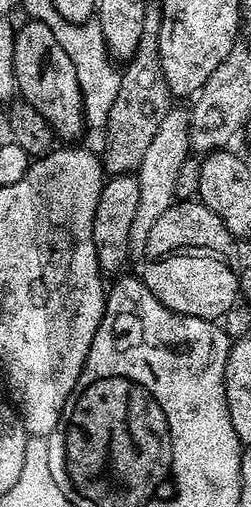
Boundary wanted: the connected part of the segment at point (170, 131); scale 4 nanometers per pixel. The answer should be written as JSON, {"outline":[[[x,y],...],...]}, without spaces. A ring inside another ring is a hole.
{"outline":[[[178,106],[171,107],[138,166],[136,177],[139,180],[139,207],[131,224],[128,244],[132,259],[139,260],[144,257],[154,224],[176,201],[177,179],[181,167],[191,154],[190,119],[190,113],[186,109],[184,111]]]}

